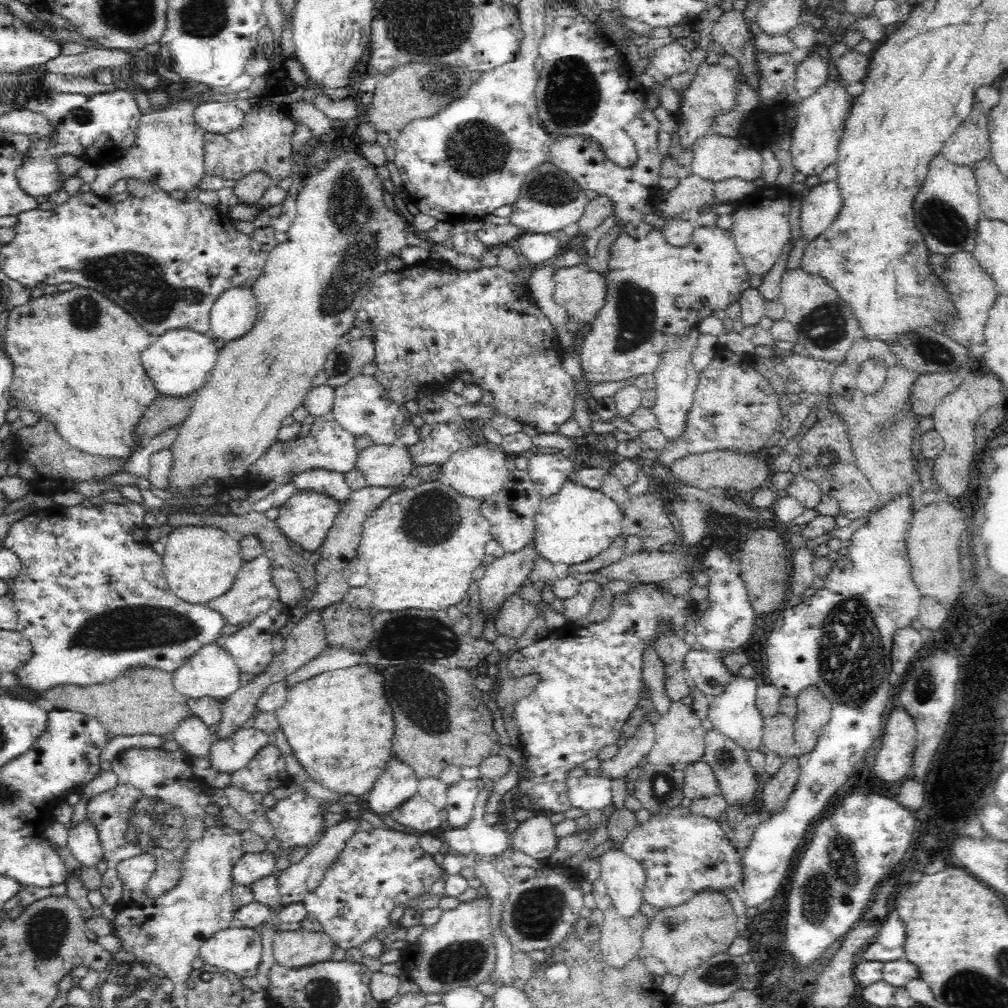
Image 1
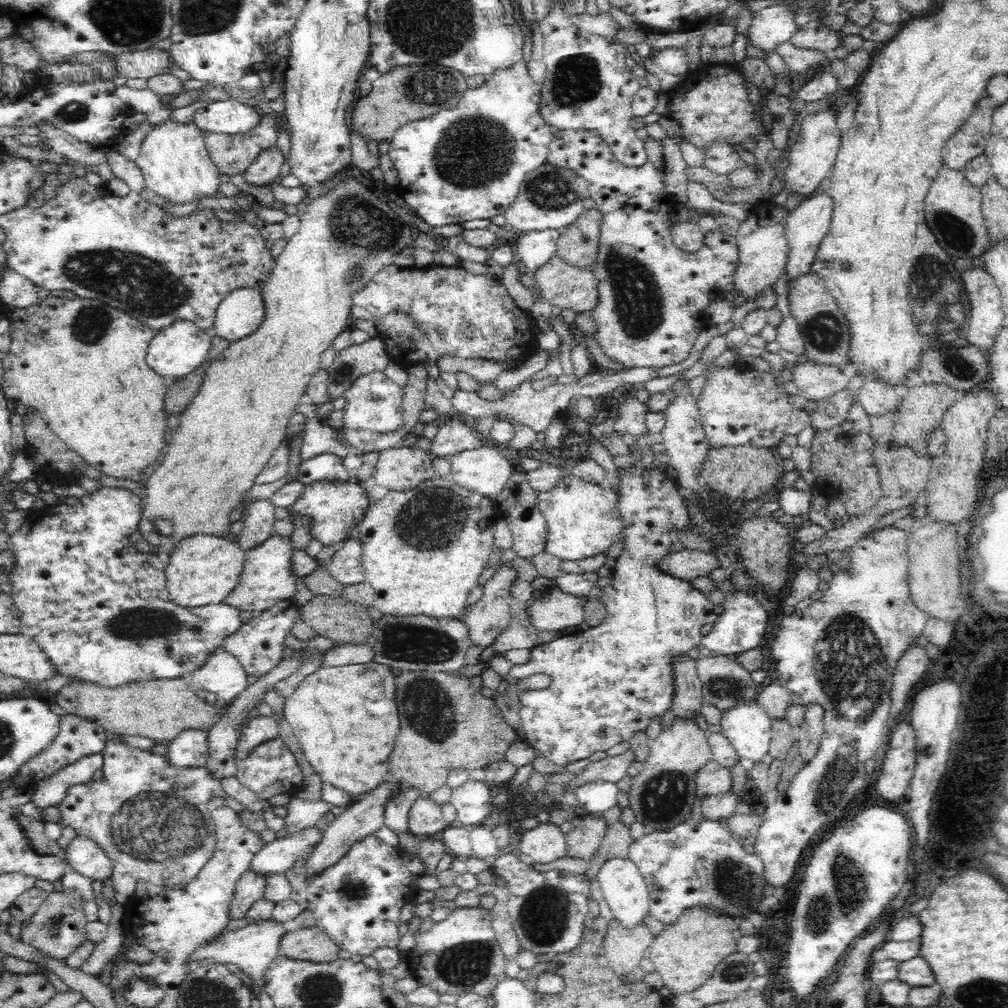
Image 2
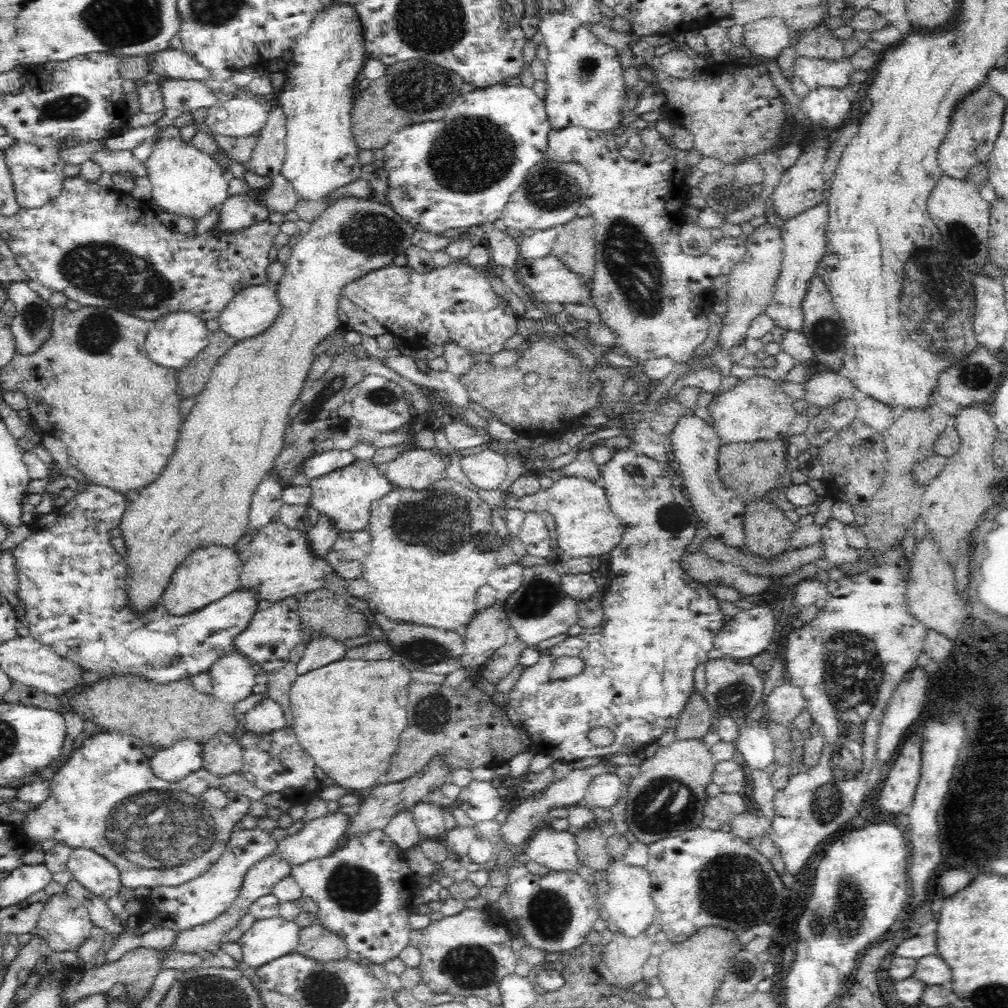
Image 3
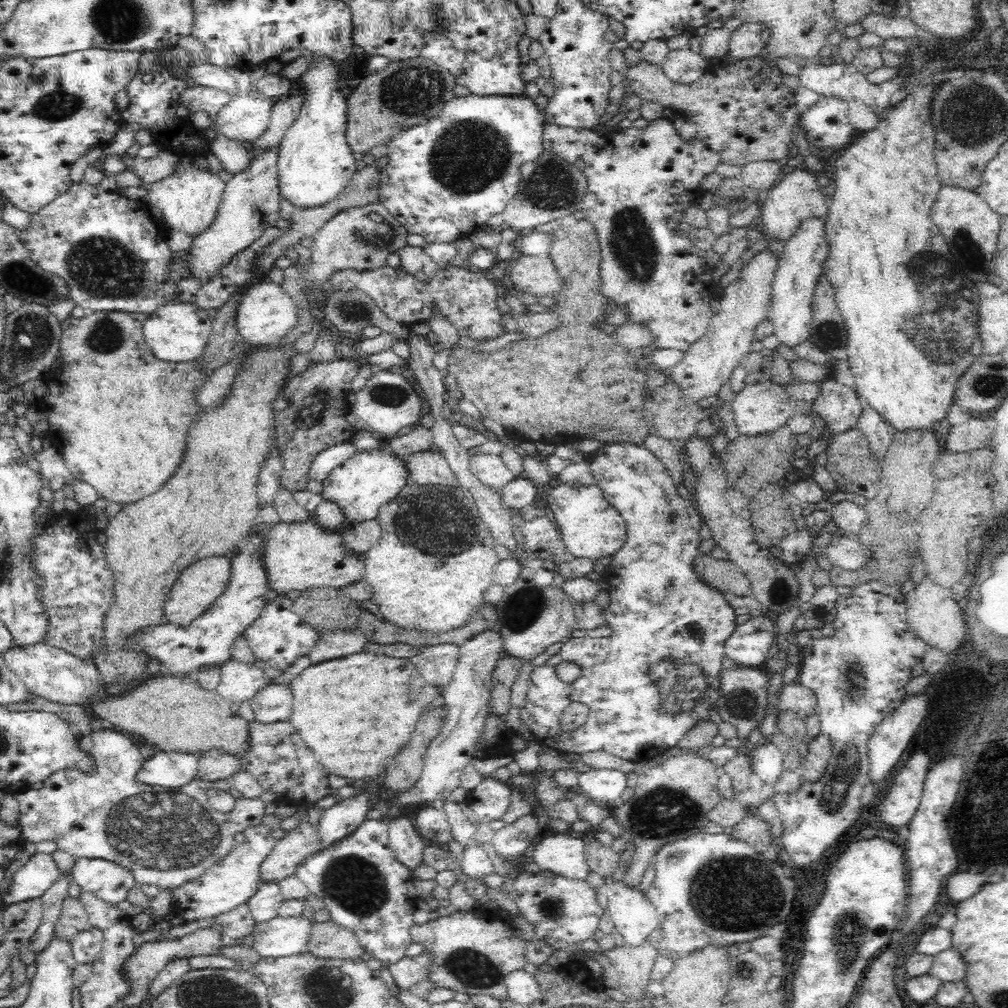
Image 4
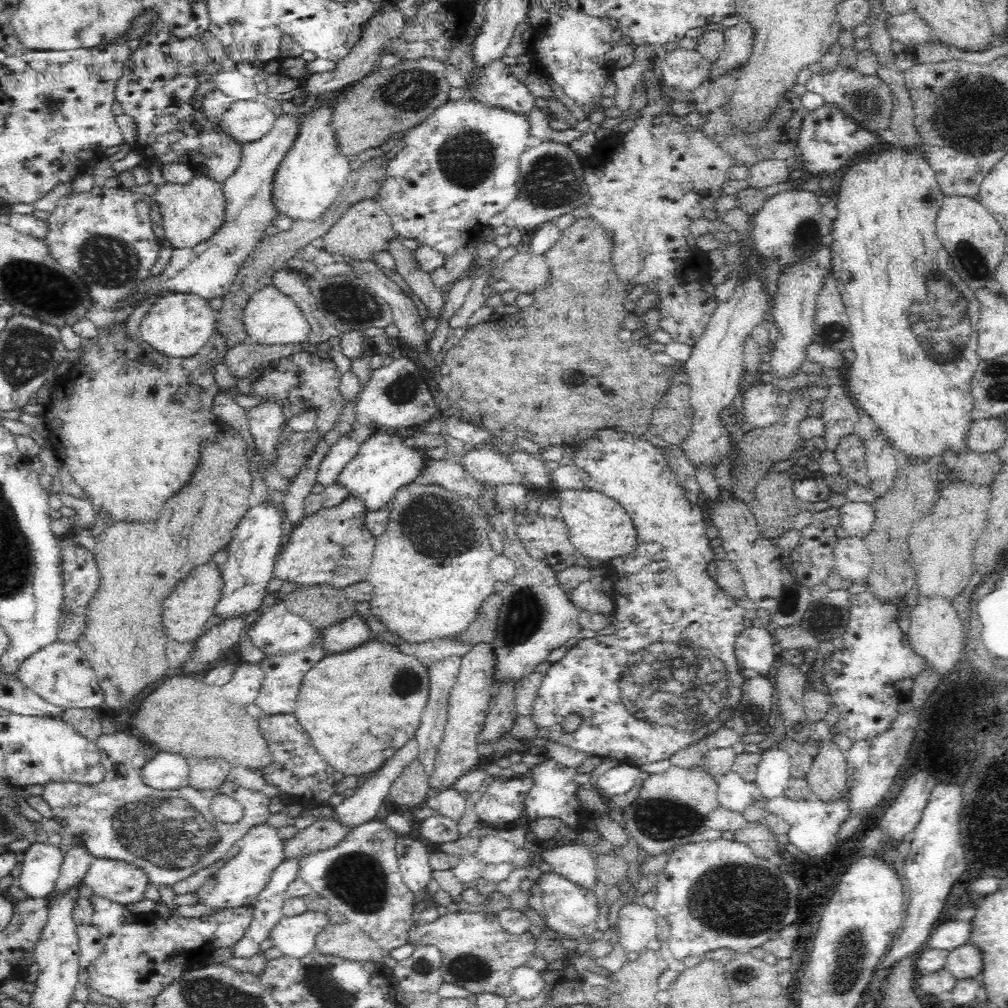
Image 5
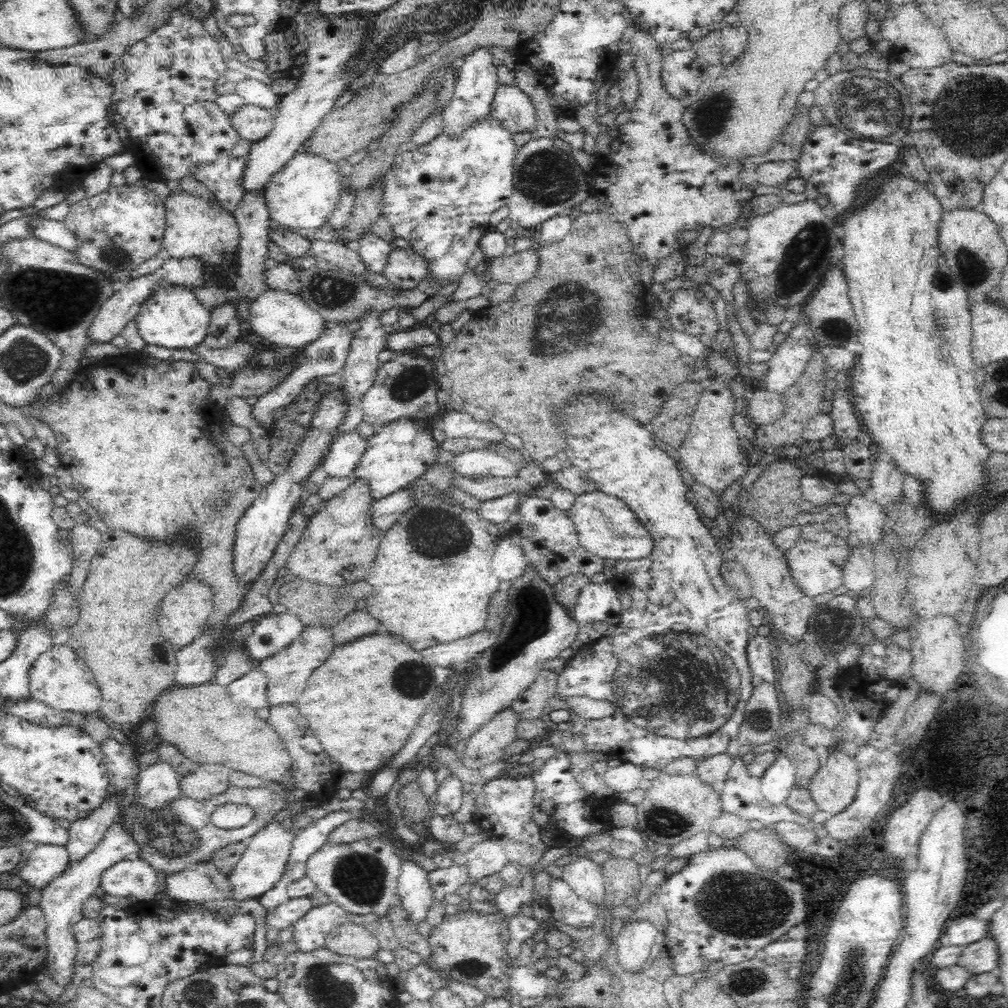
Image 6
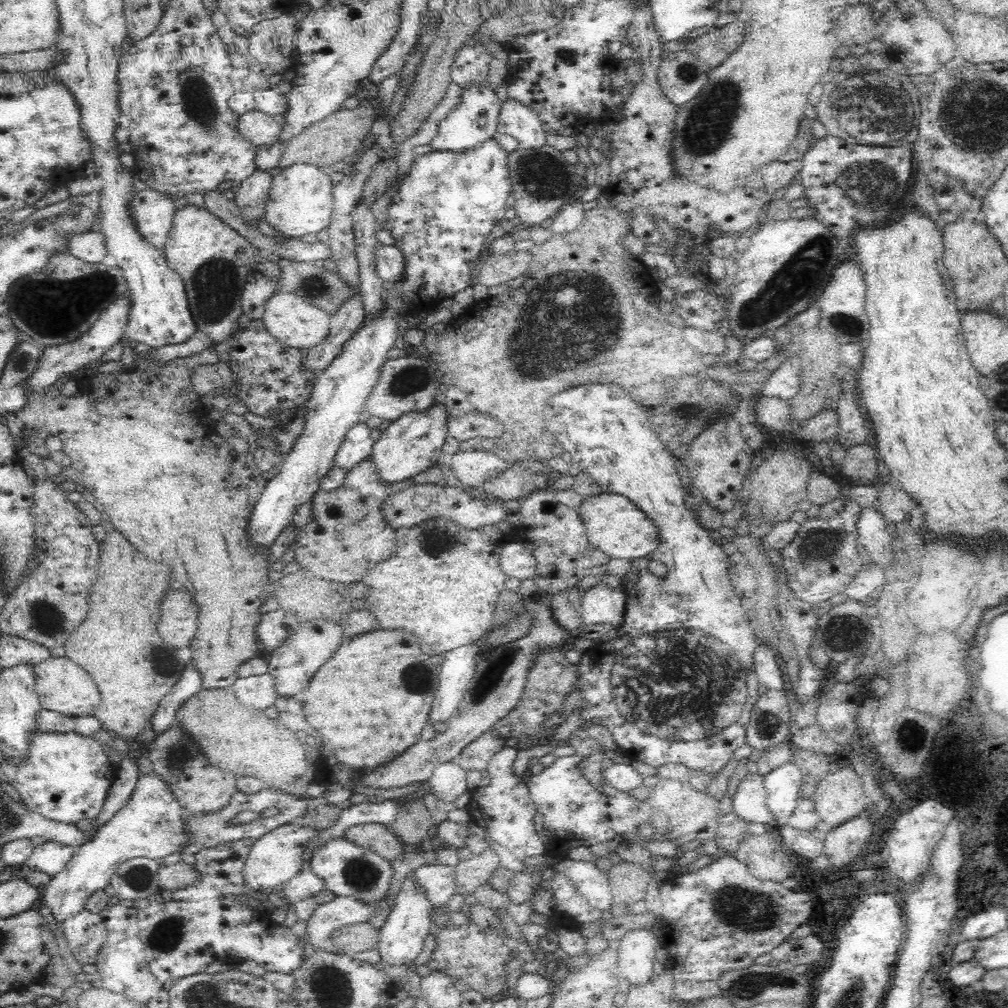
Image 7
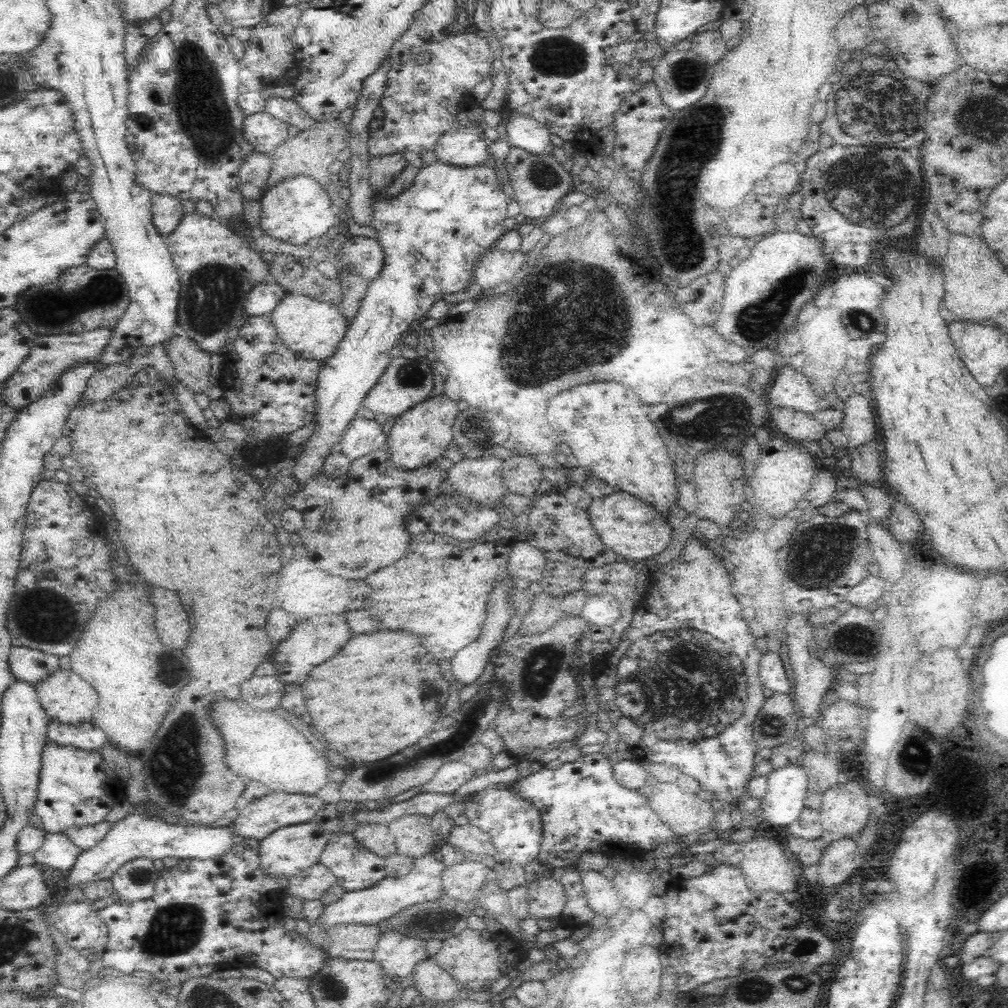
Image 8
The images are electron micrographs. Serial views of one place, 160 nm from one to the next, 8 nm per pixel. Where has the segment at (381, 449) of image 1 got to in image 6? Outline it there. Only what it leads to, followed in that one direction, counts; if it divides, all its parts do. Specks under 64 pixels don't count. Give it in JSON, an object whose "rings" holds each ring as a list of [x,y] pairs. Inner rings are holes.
{"rings":[[[454,473],[452,484],[481,501],[492,500],[510,492],[529,494],[534,487],[520,475],[513,477],[470,477]]]}

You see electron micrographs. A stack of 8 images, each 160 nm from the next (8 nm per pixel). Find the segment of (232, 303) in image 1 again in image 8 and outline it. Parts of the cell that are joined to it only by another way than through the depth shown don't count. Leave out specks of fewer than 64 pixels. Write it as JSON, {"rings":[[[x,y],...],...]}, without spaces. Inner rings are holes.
{"rings":[[[287,293],[278,302],[269,317],[278,331],[278,337],[301,358],[325,361],[338,348],[349,328],[348,319],[342,315],[337,303],[314,300],[308,296]]]}

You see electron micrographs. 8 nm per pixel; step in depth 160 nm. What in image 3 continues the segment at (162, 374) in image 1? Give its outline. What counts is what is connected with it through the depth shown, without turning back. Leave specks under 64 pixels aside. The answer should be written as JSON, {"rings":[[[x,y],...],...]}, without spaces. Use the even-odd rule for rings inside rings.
{"rings":[[[176,311],[161,316],[154,321],[154,326],[147,332],[145,349],[152,362],[164,368],[174,368],[179,371],[188,366],[194,357],[209,343],[211,331],[206,327],[206,321],[198,318],[192,312]]]}

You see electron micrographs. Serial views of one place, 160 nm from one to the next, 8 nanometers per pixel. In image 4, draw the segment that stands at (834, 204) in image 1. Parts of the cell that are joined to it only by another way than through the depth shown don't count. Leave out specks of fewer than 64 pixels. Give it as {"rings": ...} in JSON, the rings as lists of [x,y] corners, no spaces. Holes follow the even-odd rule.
{"rings":[[[808,218],[800,222],[800,225],[792,239],[785,242],[783,251],[778,254],[779,265],[775,270],[767,316],[774,327],[773,334],[788,348],[794,348],[810,338],[812,296],[818,279],[823,275],[823,264],[829,254],[829,244],[825,238],[825,219]]]}

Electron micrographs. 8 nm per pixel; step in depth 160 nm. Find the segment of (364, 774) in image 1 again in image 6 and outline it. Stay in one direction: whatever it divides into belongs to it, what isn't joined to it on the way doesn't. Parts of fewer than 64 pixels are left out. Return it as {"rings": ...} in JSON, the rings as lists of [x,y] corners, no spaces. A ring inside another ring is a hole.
{"rings":[[[372,634],[364,636],[350,644],[342,644],[342,646],[336,646],[334,654],[328,657],[328,660],[321,664],[310,675],[306,688],[301,692],[298,701],[296,702],[297,708],[301,716],[304,716],[308,720],[308,726],[310,730],[318,736],[318,740],[322,742],[324,750],[328,752],[328,756],[338,762],[342,766],[342,770],[348,770],[348,772],[372,772],[372,770],[378,770],[380,766],[388,764],[388,760],[408,742],[412,730],[416,728],[420,716],[425,714],[426,708],[432,704],[434,695],[437,693],[439,685],[434,679],[433,670],[434,667],[428,663],[428,660],[420,654],[420,651],[411,648],[400,636],[394,636],[394,634]]]}

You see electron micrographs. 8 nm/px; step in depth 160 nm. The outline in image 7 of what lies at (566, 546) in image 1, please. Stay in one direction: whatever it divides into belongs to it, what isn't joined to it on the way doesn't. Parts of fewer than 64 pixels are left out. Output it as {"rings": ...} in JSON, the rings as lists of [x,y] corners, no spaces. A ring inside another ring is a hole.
{"rings":[[[604,492],[598,496],[584,497],[577,513],[584,521],[587,539],[592,547],[606,553],[610,559],[634,561],[648,557],[661,542],[657,524],[624,495]]]}

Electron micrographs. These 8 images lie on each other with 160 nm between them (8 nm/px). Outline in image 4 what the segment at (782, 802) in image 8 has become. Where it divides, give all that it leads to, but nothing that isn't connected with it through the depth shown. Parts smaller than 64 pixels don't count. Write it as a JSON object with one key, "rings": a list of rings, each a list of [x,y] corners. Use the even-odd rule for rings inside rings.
{"rings":[[[767,739],[757,744],[752,744],[748,749],[753,772],[755,772],[764,783],[774,785],[784,772],[783,753]]]}

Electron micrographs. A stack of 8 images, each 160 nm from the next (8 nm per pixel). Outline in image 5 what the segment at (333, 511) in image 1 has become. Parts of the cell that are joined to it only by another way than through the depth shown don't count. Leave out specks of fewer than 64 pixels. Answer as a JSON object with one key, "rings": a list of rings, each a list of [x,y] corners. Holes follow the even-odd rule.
{"rings":[[[376,432],[361,444],[358,454],[342,468],[336,483],[346,488],[348,496],[354,495],[362,499],[366,510],[380,510],[391,502],[399,488],[414,482],[422,474],[427,459],[425,452],[422,449],[416,449],[409,443],[408,438],[396,435],[396,432],[386,434]]]}

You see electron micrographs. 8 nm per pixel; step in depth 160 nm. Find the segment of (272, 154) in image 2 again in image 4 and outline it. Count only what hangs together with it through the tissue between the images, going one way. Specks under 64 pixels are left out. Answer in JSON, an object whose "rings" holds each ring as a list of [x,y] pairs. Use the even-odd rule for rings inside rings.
{"rings":[[[293,93],[290,96],[278,98],[278,101],[273,103],[270,125],[266,132],[253,142],[254,150],[268,150],[268,148],[280,146],[286,131],[298,118],[304,105],[304,98],[300,93]]]}

